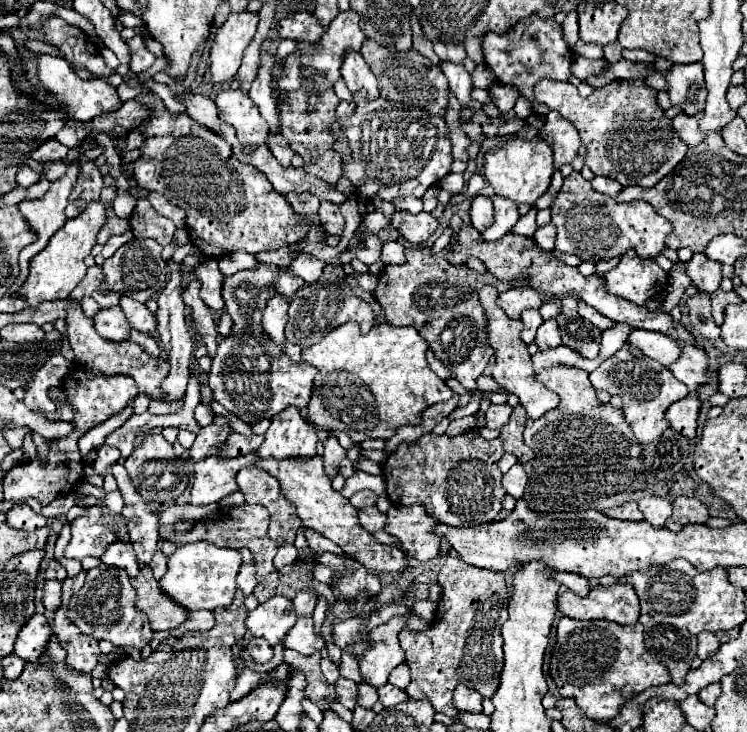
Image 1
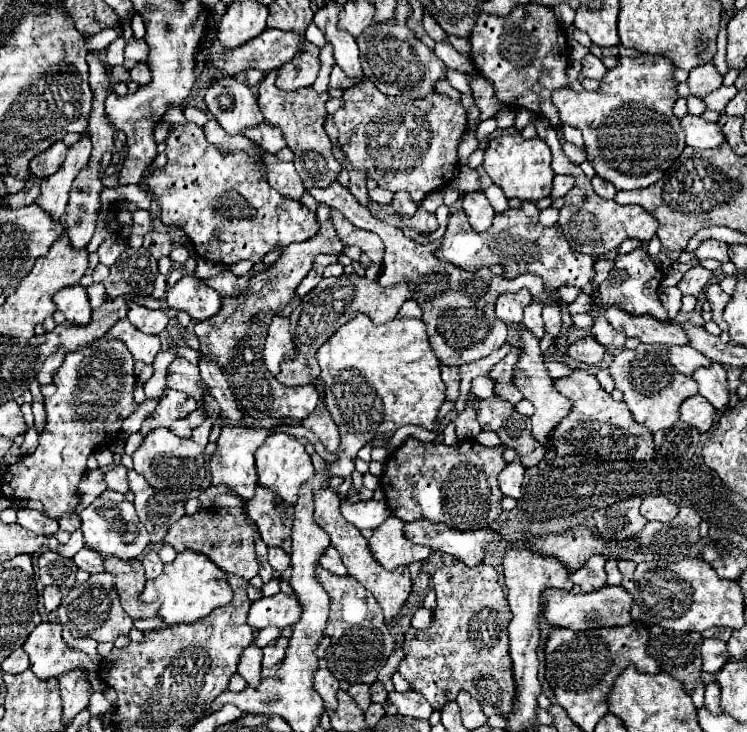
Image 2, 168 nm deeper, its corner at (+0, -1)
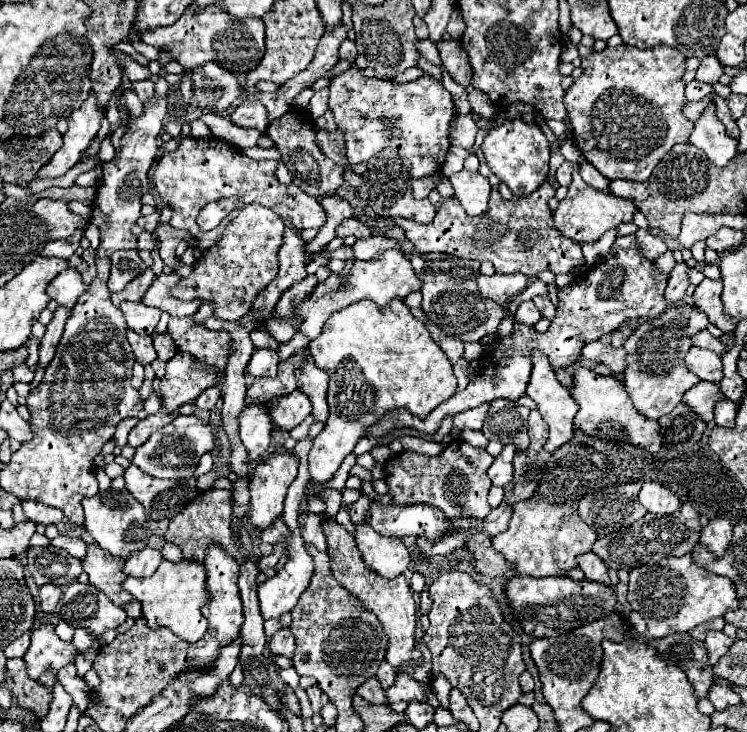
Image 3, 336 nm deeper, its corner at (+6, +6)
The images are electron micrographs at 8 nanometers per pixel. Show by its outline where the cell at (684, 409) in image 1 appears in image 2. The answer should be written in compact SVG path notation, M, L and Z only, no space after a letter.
M692 395L680 405L680 419L700 431L708 431L716 419L716 409L702 395Z

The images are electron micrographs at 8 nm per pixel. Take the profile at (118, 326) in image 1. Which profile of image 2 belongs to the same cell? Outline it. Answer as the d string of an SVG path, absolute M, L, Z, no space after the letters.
M122 319L120 323L116 323L116 327L112 327L112 331L108 331L106 337L122 339L136 361L154 363L154 357L160 351L160 339L154 335L144 335L142 331L136 331L136 327L128 323L128 319Z

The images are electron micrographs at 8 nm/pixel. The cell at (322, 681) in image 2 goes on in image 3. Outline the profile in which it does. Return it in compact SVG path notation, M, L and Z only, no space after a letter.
M310 686L310 688L306 690L306 694L308 694L310 704L312 704L312 710L314 710L316 714L322 710L322 706L324 706L324 704L328 704L328 702L330 702L330 700L328 700L328 696L326 696L318 686Z

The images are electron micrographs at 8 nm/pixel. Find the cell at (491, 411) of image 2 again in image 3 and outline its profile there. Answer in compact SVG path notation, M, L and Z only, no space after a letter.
M480 404L478 408L470 408L466 412L460 412L458 416L454 416L454 428L458 432L462 432L466 428L480 430L482 422L484 422L484 416L488 414L488 408L490 408L490 404Z

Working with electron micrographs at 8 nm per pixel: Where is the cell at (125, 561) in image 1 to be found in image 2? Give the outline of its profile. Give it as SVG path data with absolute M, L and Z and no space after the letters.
M88 547L80 549L76 555L74 555L74 563L88 571L88 573L102 573L104 571L104 559L100 553L92 553Z

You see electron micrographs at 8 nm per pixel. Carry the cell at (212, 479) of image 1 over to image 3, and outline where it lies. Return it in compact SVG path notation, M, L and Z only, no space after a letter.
M262 404L246 406L238 416L238 436L248 450L248 462L264 456L272 440L272 420Z

